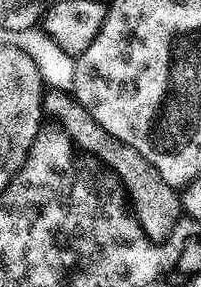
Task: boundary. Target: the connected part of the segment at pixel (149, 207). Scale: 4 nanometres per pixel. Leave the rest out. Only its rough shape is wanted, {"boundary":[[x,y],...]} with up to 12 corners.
{"boundary":[[50,89],[59,117],[79,150],[121,177],[143,229],[169,231],[179,190],[136,147],[108,135],[69,92]]}

